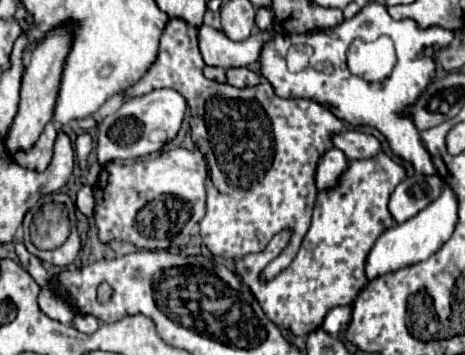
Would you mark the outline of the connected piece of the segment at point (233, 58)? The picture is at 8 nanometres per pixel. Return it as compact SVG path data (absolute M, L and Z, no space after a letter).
M203 24L199 28L199 48L207 66L221 66L225 70L233 66L245 68L259 58L263 42L267 42L271 36L273 32L257 32L247 40L235 42L229 40L223 32Z

